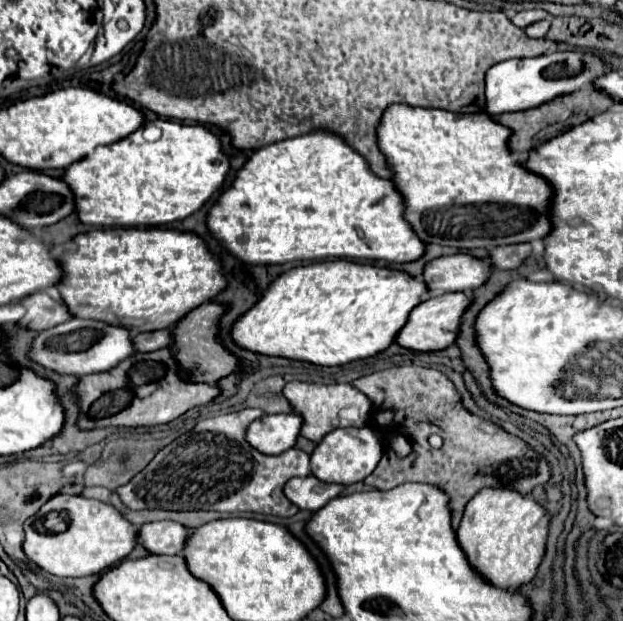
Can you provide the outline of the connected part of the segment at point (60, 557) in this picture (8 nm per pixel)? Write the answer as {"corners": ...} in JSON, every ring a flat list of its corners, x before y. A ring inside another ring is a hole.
{"corners":[[57,495,49,499,37,515,25,523,25,555,37,563,47,573,57,577,87,577,111,569,115,563,123,561,137,543,139,527,127,521,113,505,87,499,83,495],[49,511,65,511,69,527,63,533,41,533,37,521,41,521]]}

